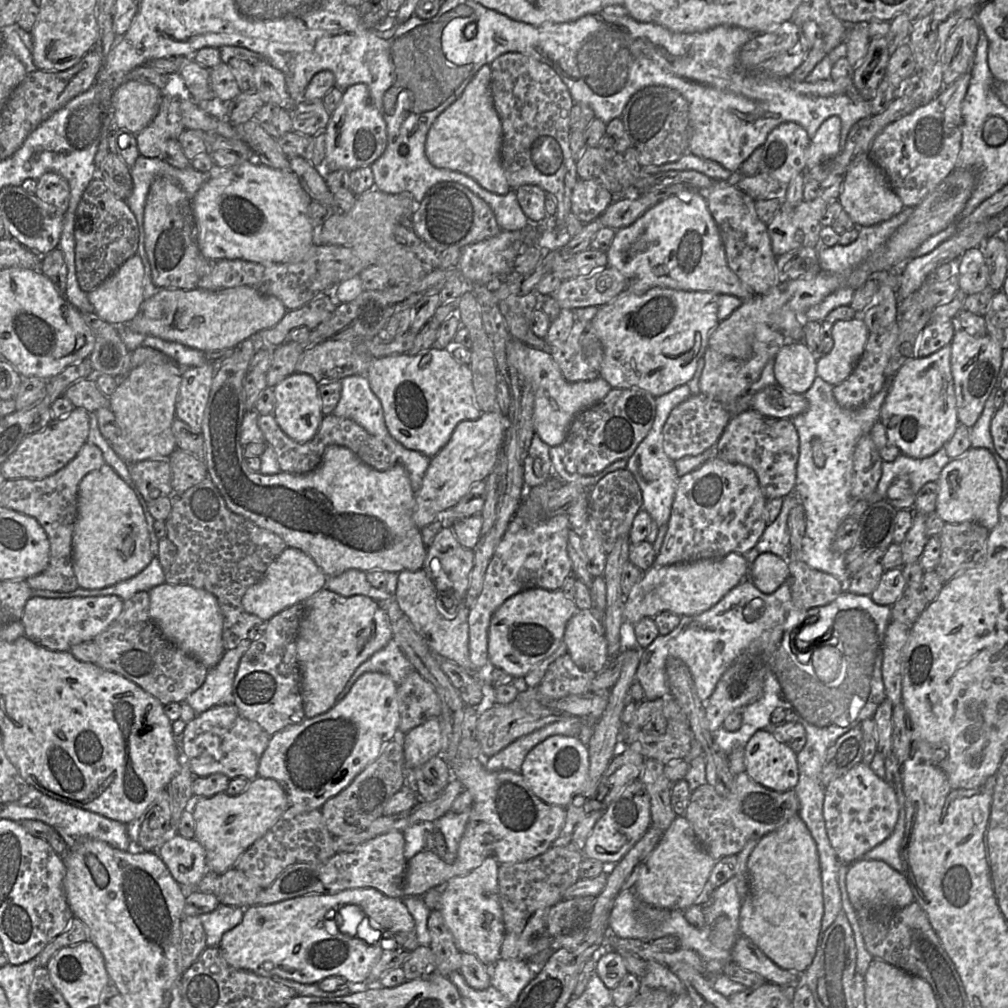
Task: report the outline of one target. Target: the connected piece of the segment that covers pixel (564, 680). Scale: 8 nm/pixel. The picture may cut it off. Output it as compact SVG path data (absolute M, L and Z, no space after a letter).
M566 653L552 662L537 687L544 699L558 700L571 695L589 693L596 674L578 667Z

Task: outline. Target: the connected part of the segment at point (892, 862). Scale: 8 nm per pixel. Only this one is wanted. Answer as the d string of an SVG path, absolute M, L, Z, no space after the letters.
M902 782L898 784L895 792L898 803L898 819L893 832L882 843L868 851L861 859L881 860L896 871L904 873L903 861L901 860L901 844L905 834L906 815Z

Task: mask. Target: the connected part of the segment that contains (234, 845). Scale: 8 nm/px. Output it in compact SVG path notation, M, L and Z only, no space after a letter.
M255 777L247 788L237 796L229 796L226 792L211 797L198 797L192 812L195 821L195 837L205 849L207 871L218 875L234 867L239 857L280 819L290 807L288 797L281 785L272 778Z

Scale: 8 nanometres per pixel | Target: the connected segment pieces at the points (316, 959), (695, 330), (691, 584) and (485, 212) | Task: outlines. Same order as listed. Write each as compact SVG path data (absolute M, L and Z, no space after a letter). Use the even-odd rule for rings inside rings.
M371 887L350 888L333 894L310 894L272 904L250 906L244 909L242 921L223 935L219 948L232 967L264 977L278 976L302 984L313 984L336 975L345 978L349 983L365 984L370 970L387 946L389 944L399 946L395 936L400 932L413 931L415 931L415 922L402 899L386 896ZM329 915L335 916L338 921L340 930L335 934L328 933L324 926L325 919L329 918ZM364 915L381 931L381 937L374 944L369 944L356 935L359 920Z
M654 287L643 294L634 294L624 290L611 302L598 308L597 314L591 320L592 327L603 347L603 360L600 367L600 377L606 380L612 389L641 389L649 392L655 398L664 395L673 389L687 384L694 376L698 361L707 350L709 335L719 324L718 319L718 295L704 291L676 290L664 287Z
M730 553L717 559L667 566L653 564L625 598L624 620L635 625L645 617L654 618L662 612L672 612L680 617L699 615L717 604L744 579L748 579L749 571L749 563L738 553Z
M451 181L432 186L419 203L411 221L416 235L439 252L450 247L478 243L502 231L488 203L467 187Z

